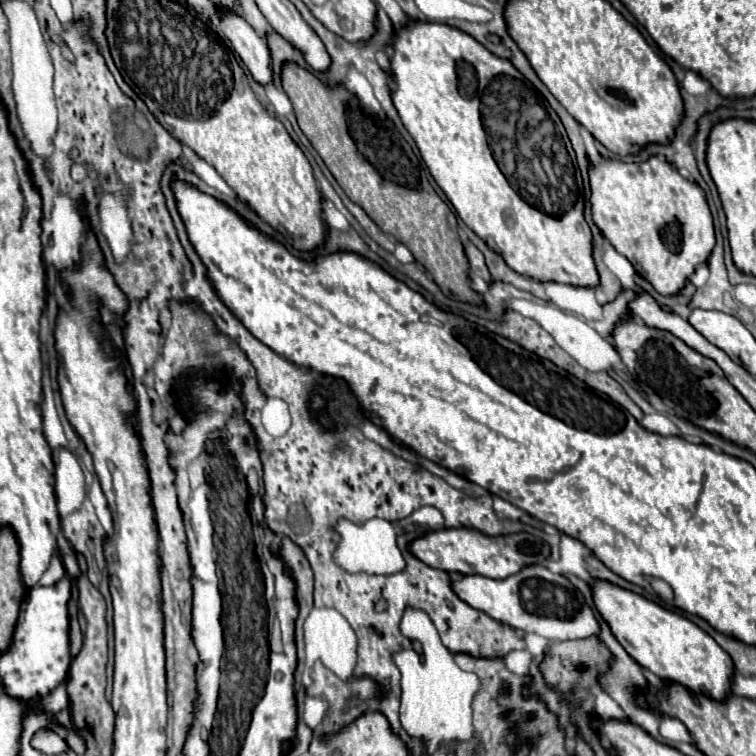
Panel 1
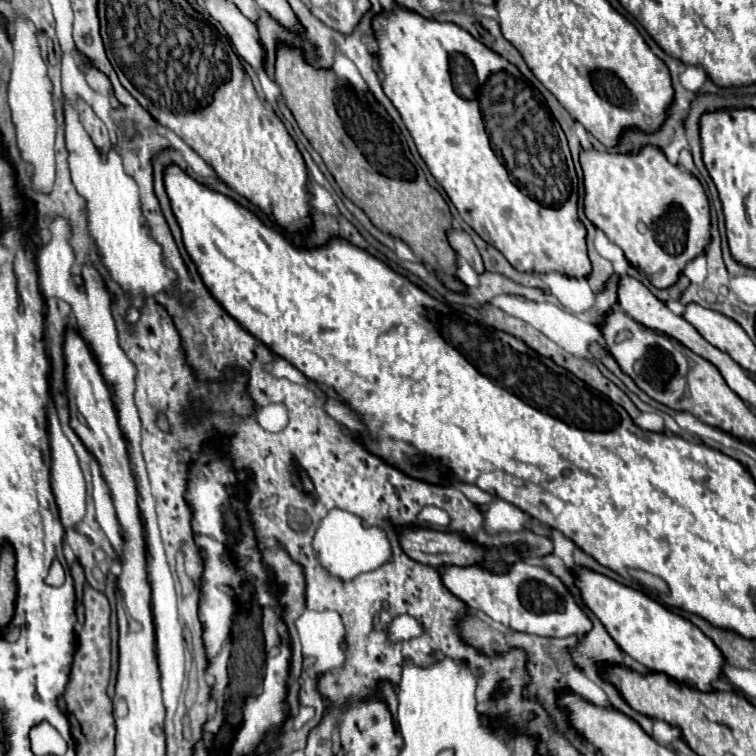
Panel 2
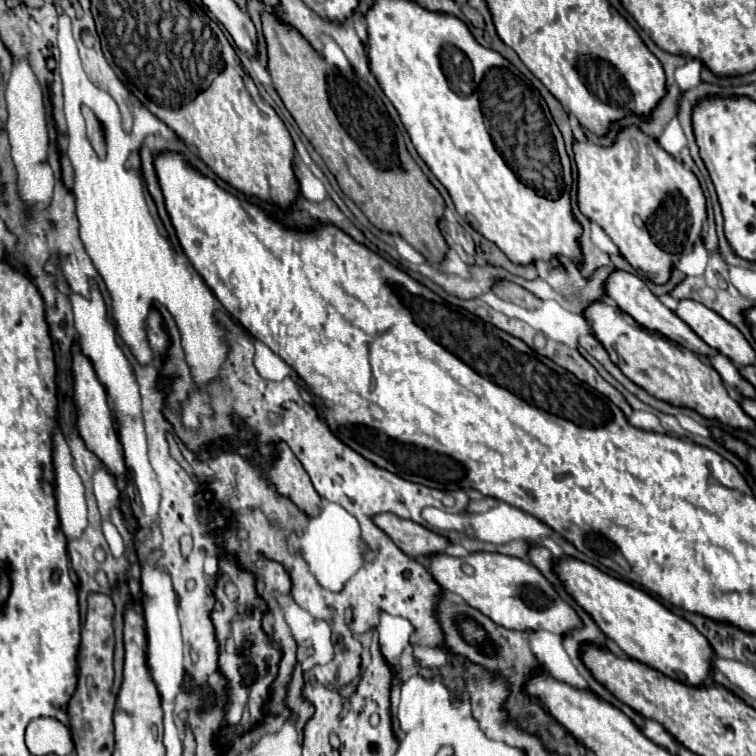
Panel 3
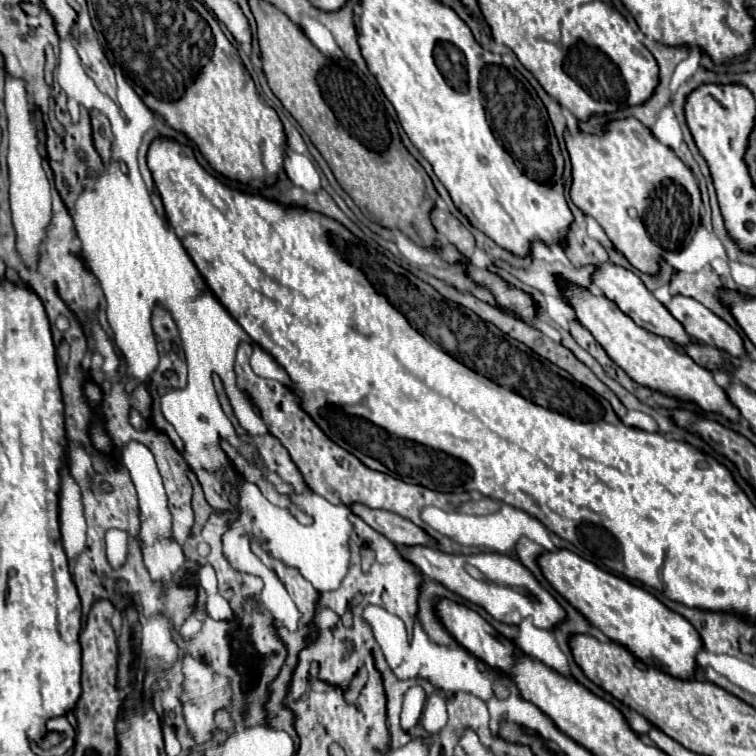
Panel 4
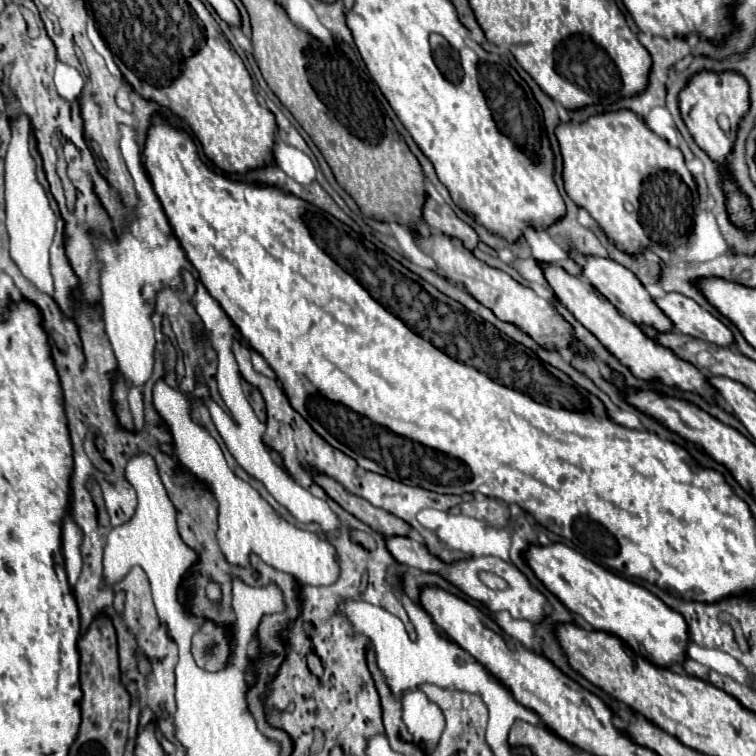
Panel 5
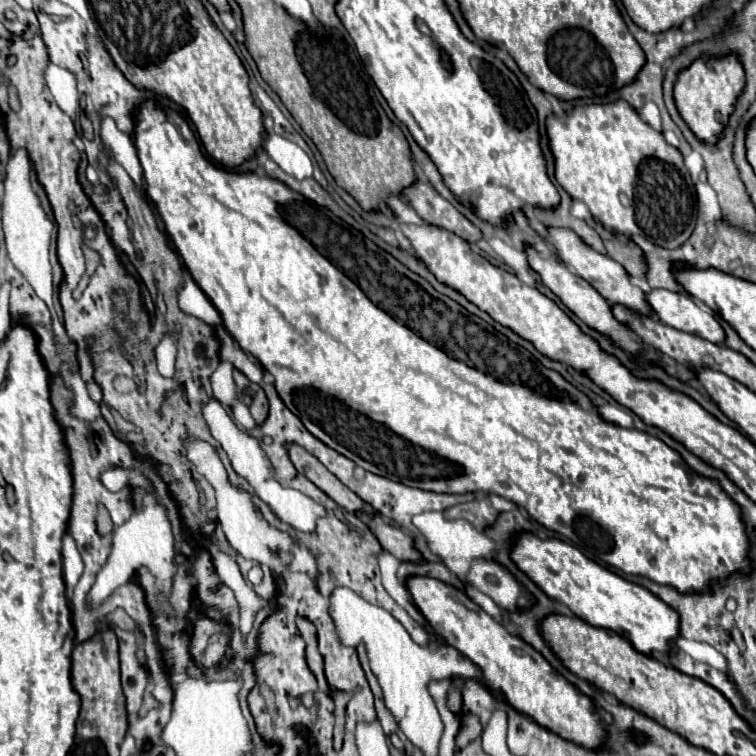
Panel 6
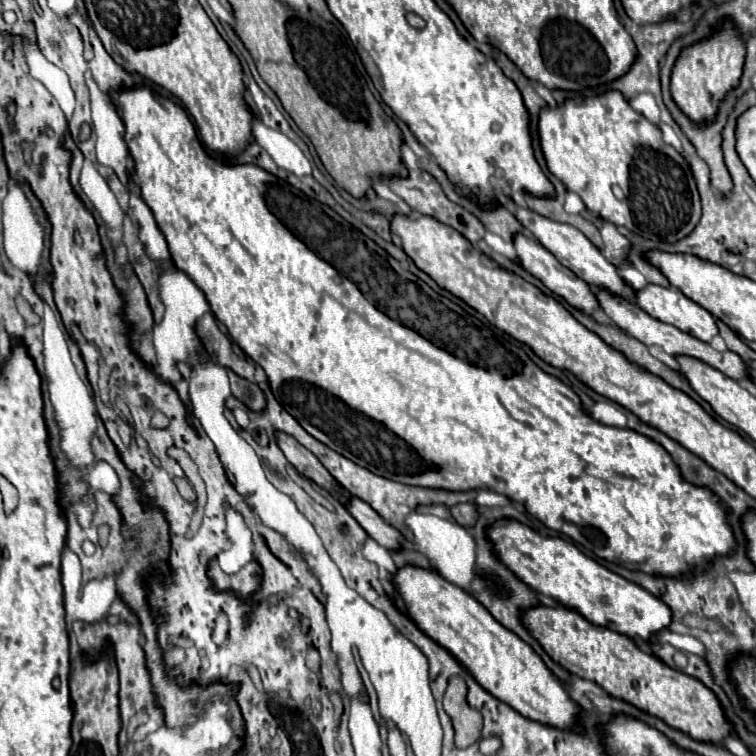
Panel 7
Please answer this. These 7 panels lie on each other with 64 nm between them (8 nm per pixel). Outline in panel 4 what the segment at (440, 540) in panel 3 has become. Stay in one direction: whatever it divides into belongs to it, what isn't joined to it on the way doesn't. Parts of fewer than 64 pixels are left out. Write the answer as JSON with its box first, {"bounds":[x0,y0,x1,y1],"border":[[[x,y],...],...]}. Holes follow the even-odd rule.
{"bounds":[350,504,434,546],"border":[[[352,504],[350,508],[356,516],[360,516],[368,526],[372,526],[376,532],[382,532],[390,542],[414,546],[414,544],[434,544],[432,538],[420,530],[410,520],[388,512],[388,510],[372,510],[366,504]]]}

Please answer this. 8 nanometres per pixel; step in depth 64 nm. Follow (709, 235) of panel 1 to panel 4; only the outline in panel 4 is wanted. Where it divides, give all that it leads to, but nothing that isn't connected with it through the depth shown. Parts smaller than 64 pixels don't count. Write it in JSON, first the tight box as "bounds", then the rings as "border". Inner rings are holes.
{"bounds":[564,116,702,274],"border":[[[634,116],[610,120],[602,136],[584,132],[572,136],[570,132],[564,132],[564,142],[572,162],[572,202],[604,228],[614,248],[622,252],[634,268],[646,274],[656,274],[658,260],[662,258],[662,254],[686,246],[700,222],[702,200],[690,168],[680,160],[680,156],[672,148],[664,146],[658,138],[654,138],[654,134]]]}

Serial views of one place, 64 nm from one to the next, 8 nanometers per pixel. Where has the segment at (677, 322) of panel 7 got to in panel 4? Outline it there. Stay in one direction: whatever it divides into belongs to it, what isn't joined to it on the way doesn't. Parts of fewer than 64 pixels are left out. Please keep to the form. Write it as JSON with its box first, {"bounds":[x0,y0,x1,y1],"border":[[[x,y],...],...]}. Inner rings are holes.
{"bounds":[664,296,746,356],"border":[[[672,296],[670,302],[666,302],[664,306],[676,320],[680,320],[688,336],[696,338],[698,342],[726,350],[732,356],[746,354],[738,332],[706,306],[702,306],[698,300],[692,300],[688,296]]]}

